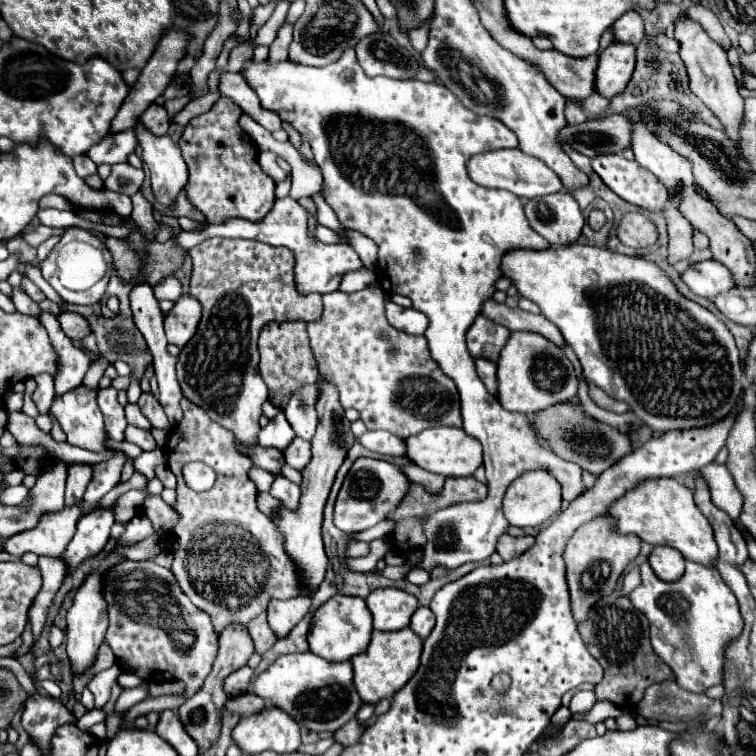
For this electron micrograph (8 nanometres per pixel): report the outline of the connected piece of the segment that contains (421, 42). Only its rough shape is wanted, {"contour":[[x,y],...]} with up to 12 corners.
{"contour":[[433,14],[419,28],[410,32],[410,42],[422,52],[428,42]]}

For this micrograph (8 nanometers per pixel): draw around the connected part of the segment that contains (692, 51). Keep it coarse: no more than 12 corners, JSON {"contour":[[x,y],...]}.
{"contour":[[676,21],[690,89],[740,149],[744,99],[726,51]]}

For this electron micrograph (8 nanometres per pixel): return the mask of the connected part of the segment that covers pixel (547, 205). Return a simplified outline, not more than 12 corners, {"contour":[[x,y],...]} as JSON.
{"contour":[[566,191],[530,199],[530,227],[554,247],[580,237],[584,217]]}

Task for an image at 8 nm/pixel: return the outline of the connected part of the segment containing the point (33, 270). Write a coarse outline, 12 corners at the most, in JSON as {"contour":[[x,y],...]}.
{"contour":[[26,263],[25,275],[57,304],[65,301],[43,278],[38,267]]}

